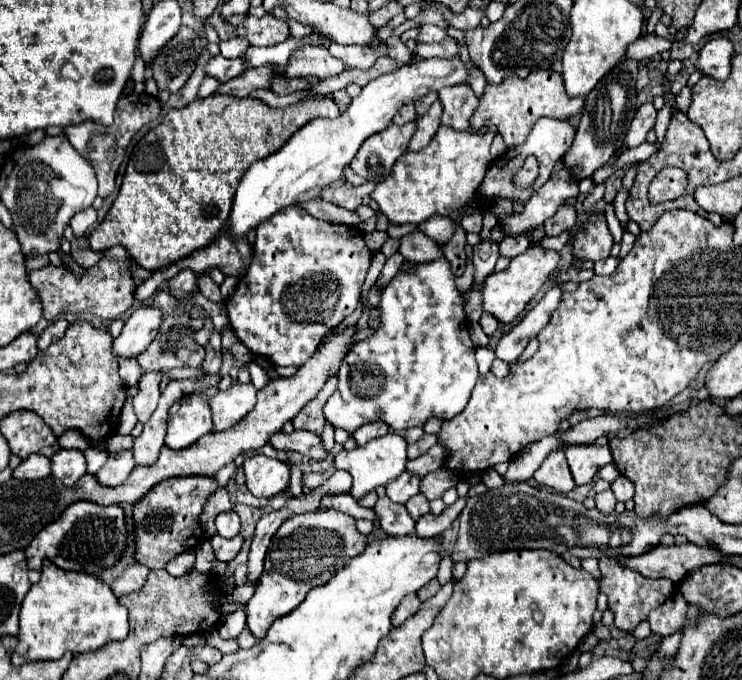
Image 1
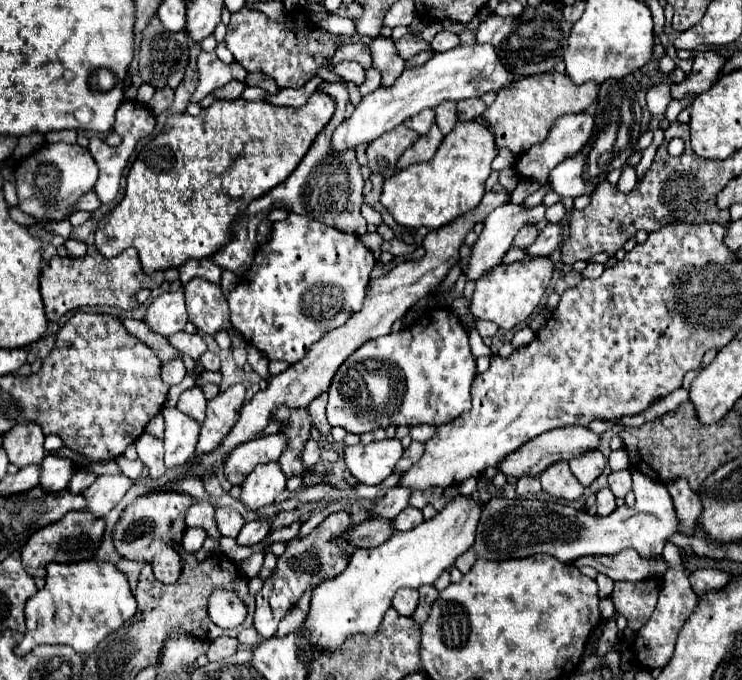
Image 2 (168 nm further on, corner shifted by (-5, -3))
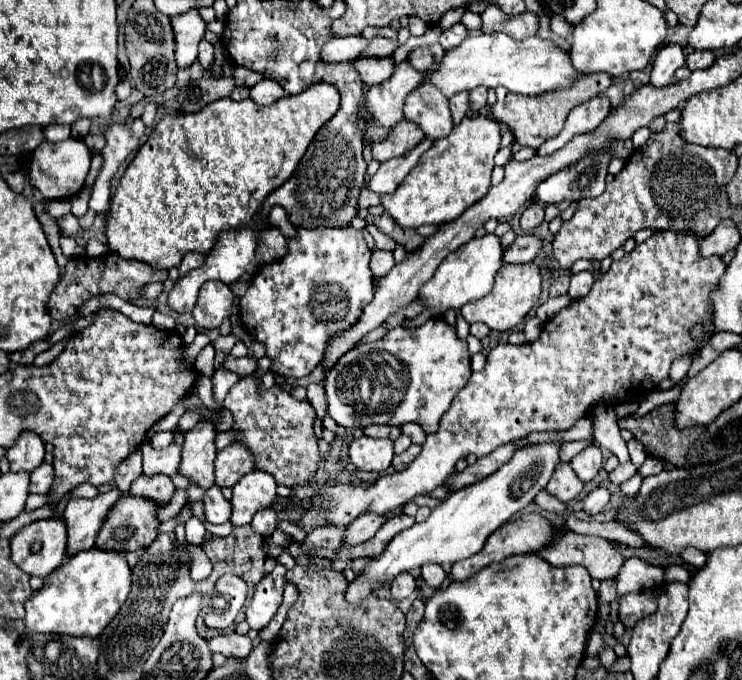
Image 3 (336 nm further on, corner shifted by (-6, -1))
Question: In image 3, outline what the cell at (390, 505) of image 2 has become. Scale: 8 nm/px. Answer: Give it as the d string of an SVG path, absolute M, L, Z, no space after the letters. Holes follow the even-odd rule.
M364 513L360 515L356 521L352 521L352 525L348 525L346 533L344 533L344 545L342 547L352 547L352 545L360 545L364 541L368 541L372 535L376 535L376 531L380 529L380 525L392 517L390 515L374 515L374 513Z

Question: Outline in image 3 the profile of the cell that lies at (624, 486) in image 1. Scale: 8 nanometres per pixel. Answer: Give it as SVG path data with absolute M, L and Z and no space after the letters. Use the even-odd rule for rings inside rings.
M620 463L620 465L610 473L610 481L612 481L614 485L620 485L620 483L628 481L636 471L638 471L638 469L636 469L632 463Z

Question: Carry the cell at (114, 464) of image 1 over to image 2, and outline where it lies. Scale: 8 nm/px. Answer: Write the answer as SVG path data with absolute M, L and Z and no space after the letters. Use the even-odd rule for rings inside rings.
M123 473L97 477L95 483L83 491L87 499L87 509L95 517L105 517L123 499L123 495L131 489L131 485L133 481Z

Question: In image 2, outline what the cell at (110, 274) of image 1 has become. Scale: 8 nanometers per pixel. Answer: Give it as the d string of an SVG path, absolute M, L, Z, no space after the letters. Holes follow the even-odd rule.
M125 249L117 257L103 257L101 253L85 255L85 257L53 257L41 269L41 295L45 303L45 313L49 321L59 321L67 311L85 307L85 305L101 305L115 307L119 311L135 311L139 307L137 293L141 289L155 289L163 283L163 273L155 271L153 275L145 275L139 263L139 255L135 249Z

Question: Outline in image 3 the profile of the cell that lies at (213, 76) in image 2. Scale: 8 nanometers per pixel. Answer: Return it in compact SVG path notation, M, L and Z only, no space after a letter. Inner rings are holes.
M202 39L200 49L198 49L198 61L208 71L212 67L212 59L214 59L214 47L206 39Z

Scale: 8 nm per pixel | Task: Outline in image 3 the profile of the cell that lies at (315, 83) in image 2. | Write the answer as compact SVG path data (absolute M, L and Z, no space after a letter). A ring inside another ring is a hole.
M262 79L254 87L250 87L250 99L260 105L272 105L274 101L278 101L284 95L286 95L284 89L272 79Z

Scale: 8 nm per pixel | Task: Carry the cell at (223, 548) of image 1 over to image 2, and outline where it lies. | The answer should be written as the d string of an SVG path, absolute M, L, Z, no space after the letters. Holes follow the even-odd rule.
M253 519L253 521L247 521L237 537L237 543L239 545L255 545L259 541L263 541L269 533L269 521L267 519Z

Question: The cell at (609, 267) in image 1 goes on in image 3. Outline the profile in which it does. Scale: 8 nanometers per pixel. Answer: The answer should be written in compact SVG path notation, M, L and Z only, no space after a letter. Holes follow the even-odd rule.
M580 271L576 275L570 277L570 299L580 299L580 297L586 297L590 293L590 287L592 287L594 279L592 279L592 273L590 271Z

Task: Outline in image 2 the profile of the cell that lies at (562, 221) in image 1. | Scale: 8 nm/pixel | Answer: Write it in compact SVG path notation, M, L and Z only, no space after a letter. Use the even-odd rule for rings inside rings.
M547 223L547 227L539 233L537 241L527 249L529 255L551 255L555 249L561 247L565 235L565 227L561 223Z

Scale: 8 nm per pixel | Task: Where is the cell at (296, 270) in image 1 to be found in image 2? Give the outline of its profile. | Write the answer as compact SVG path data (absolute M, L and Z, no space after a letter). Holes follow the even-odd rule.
M289 213L285 221L273 223L273 233L263 245L259 245L249 273L229 293L227 303L231 309L231 325L249 345L267 355L269 361L297 363L303 359L303 355L307 355L311 345L329 331L327 319L349 319L351 313L361 309L373 267L375 257L357 235L327 227L303 215Z

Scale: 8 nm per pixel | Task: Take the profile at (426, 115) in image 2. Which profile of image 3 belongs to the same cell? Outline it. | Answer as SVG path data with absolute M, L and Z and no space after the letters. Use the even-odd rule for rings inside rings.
M418 85L418 87L406 97L404 117L410 119L410 121L414 121L416 125L420 125L420 127L424 129L424 133L426 133L428 139L446 137L446 135L452 131L452 127L454 127L448 99L440 97L440 89L432 89L432 85Z

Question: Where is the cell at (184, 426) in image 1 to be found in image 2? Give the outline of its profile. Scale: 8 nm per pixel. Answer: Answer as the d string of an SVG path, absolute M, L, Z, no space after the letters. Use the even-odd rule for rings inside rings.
M163 409L163 417L165 417L165 465L169 469L181 467L195 453L201 423L181 413L179 409Z

